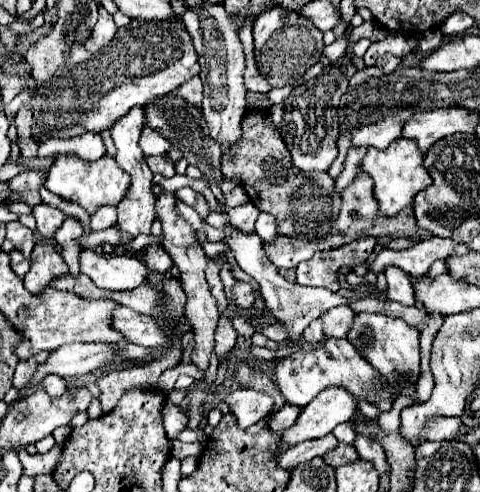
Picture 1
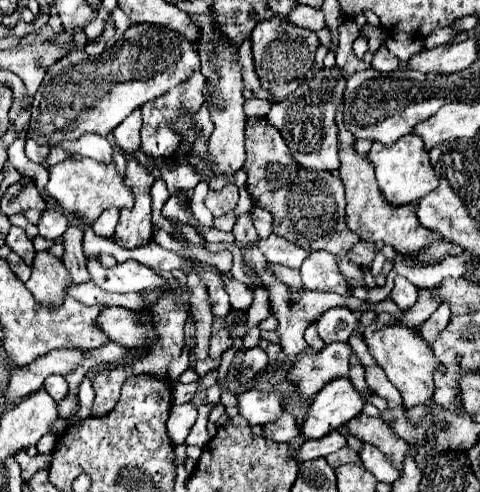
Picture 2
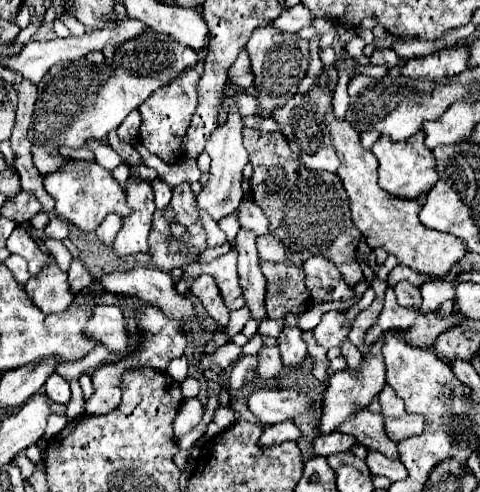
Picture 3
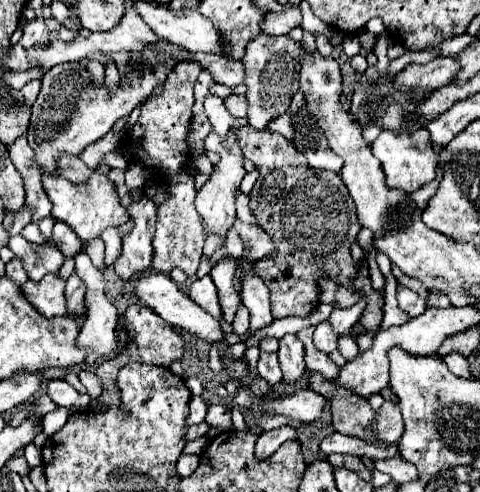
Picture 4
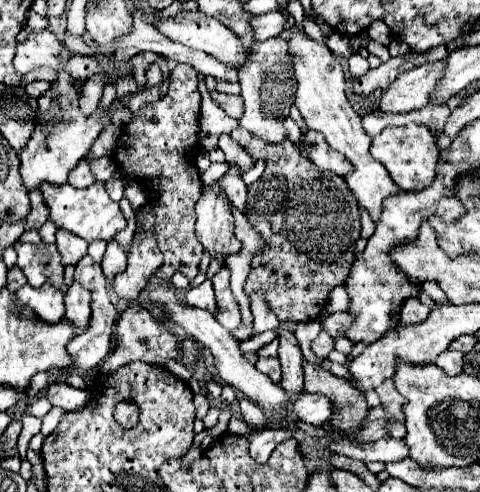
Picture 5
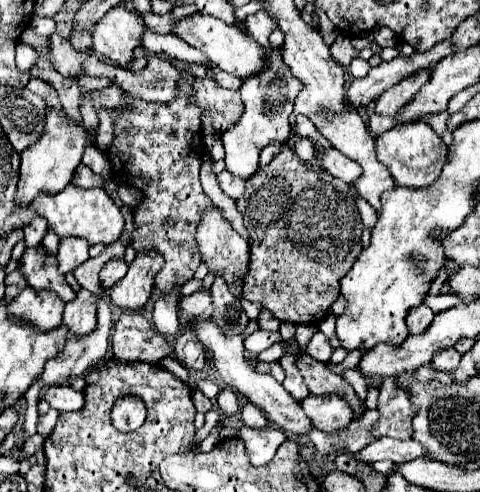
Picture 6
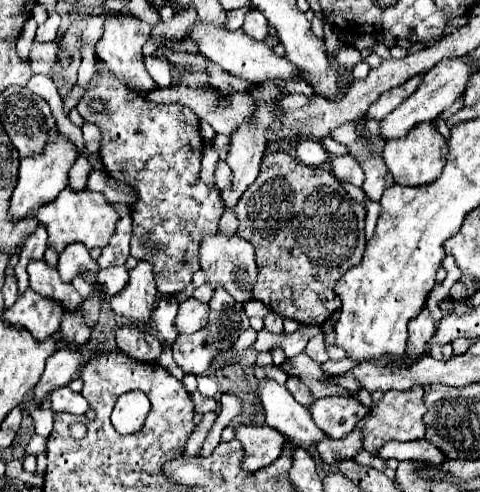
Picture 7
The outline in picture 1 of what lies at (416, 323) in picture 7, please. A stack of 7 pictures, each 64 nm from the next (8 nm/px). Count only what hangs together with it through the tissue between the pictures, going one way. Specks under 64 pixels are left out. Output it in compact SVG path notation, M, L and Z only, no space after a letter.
M388 266L386 268L386 280L388 280L388 298L396 300L404 306L414 306L416 298L414 298L414 286L410 282L410 278L396 266Z

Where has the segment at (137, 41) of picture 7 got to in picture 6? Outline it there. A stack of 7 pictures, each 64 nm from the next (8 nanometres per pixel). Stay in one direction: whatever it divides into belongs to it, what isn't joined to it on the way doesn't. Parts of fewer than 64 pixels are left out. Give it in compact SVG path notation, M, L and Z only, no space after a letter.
M116 6L104 14L104 18L94 26L92 40L94 50L108 58L114 66L128 68L134 60L134 48L142 44L146 24L142 16Z

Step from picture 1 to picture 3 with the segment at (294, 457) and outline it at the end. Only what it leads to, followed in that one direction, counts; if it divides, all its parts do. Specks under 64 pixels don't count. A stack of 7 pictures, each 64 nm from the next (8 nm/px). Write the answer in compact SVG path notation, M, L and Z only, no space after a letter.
M338 430L330 432L330 434L322 434L314 440L314 450L318 456L330 456L330 454L336 454L336 452L348 452L352 450L354 446L358 446L356 438L348 436L348 434L342 434Z

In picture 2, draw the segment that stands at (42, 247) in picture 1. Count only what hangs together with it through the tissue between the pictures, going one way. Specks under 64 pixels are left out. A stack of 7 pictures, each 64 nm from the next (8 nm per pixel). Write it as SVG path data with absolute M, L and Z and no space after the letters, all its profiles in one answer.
M42 250L36 254L32 276L26 282L26 288L32 292L38 304L46 308L58 308L68 296L68 286L72 284L66 266L60 258Z

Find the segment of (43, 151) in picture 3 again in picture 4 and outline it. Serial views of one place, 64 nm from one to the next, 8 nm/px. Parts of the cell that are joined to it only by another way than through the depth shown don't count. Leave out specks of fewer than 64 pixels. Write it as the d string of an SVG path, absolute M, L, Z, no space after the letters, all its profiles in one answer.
M64 154L58 159L58 164L56 174L66 176L70 182L76 182L76 184L86 182L90 178L90 174L92 174L92 170L78 156L68 158L68 154Z

